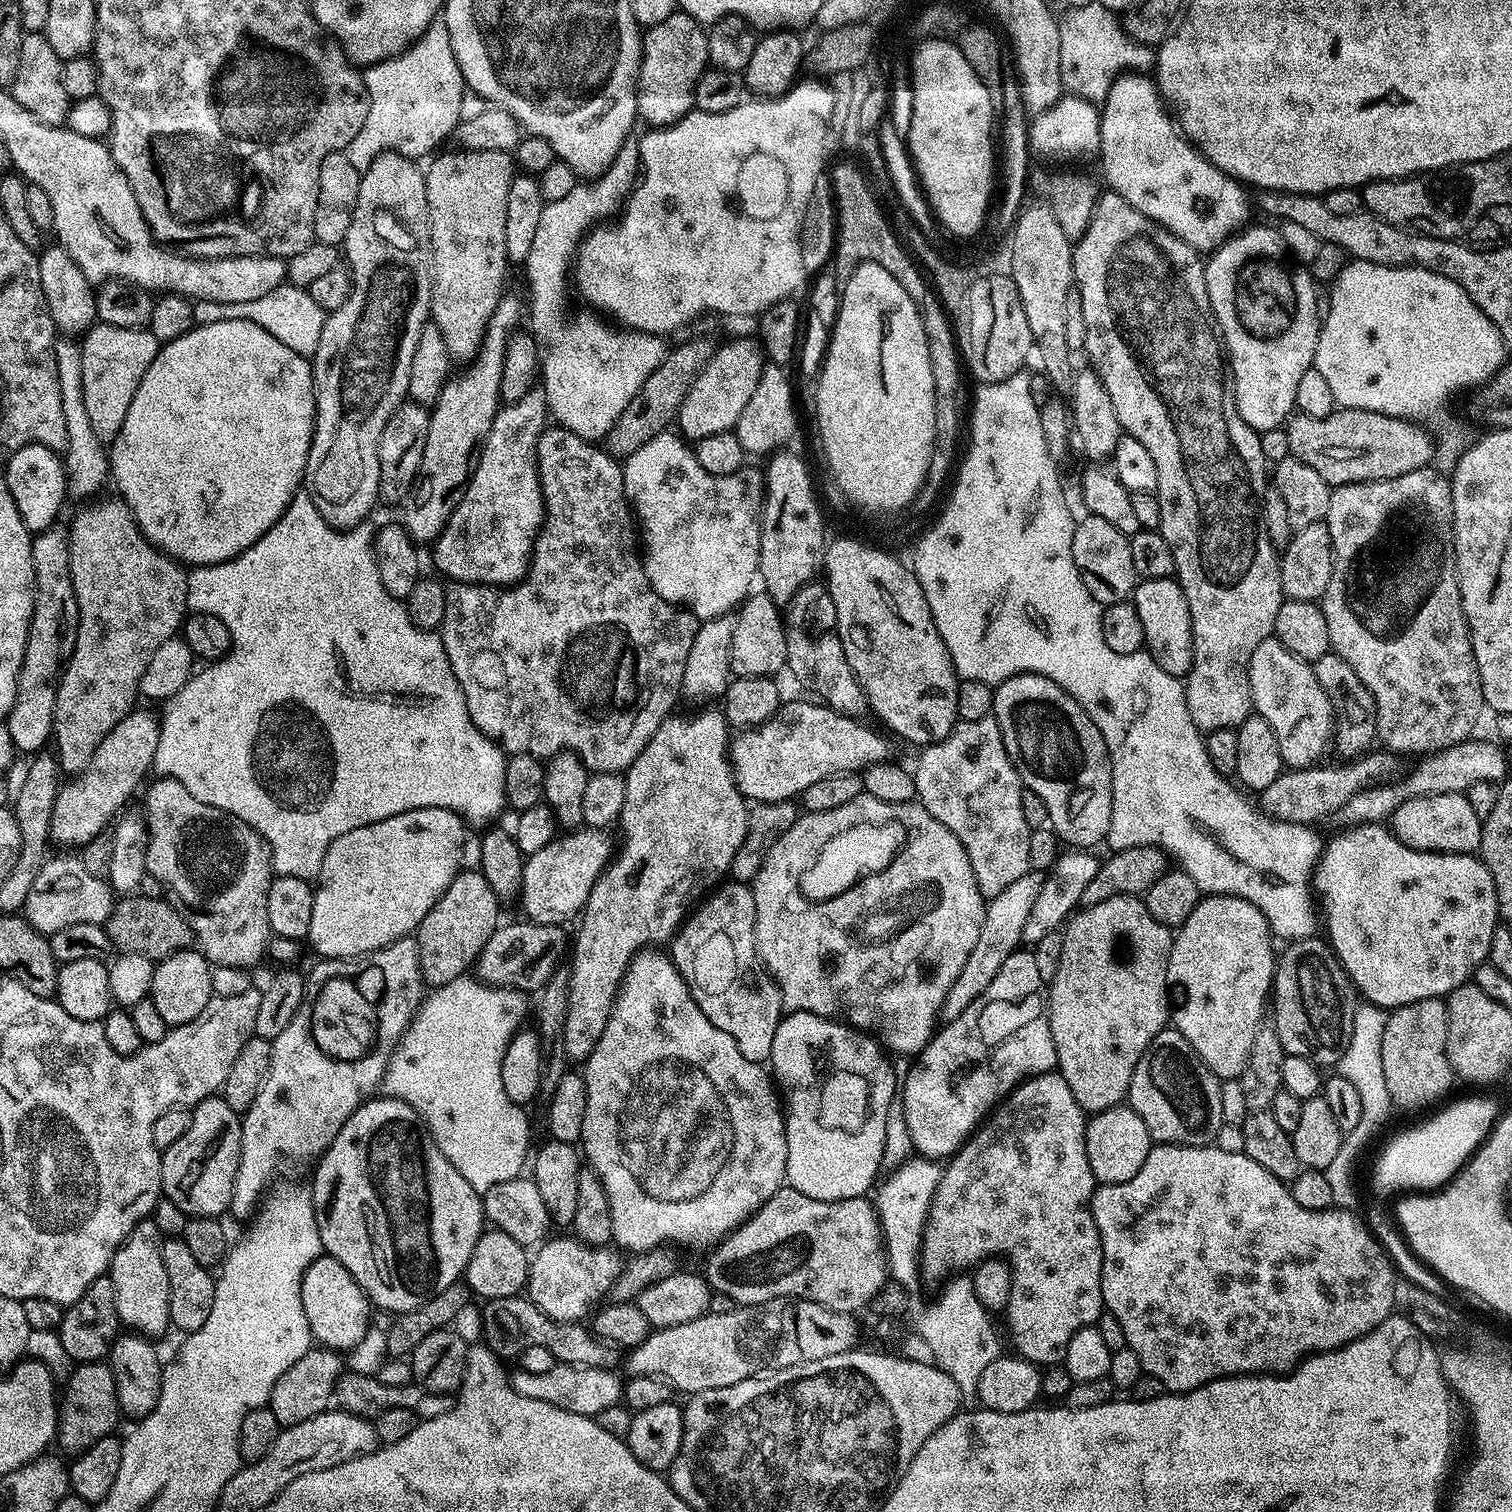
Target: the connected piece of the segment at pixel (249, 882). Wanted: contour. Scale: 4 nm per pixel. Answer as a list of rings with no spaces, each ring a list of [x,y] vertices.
[[[156,778],[153,781],[152,785],[150,785],[151,783],[147,785],[147,788],[149,787],[148,793],[144,796],[144,809],[142,809],[144,822],[148,825],[147,875],[158,878],[162,882],[168,903],[176,908],[180,917],[188,923],[199,951],[203,952],[209,964],[251,969],[252,964],[258,963],[262,958],[265,959],[270,939],[270,929],[266,918],[266,894],[274,879],[271,848],[268,847],[268,843],[264,841],[260,833],[254,831],[246,822],[242,822],[242,818],[238,818],[229,812],[223,812],[221,808],[206,806],[206,802],[198,802],[198,798],[194,798],[194,794],[190,794],[190,790],[186,790],[186,786],[182,786],[182,782],[167,778]]]

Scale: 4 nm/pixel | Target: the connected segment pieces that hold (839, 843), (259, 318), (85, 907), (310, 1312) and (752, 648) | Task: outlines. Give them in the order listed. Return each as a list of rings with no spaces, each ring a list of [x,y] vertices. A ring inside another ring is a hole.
[[[870,818],[858,824],[852,824],[838,834],[830,836],[818,850],[812,854],[812,864],[804,864],[804,870],[796,876],[796,894],[806,900],[816,900],[830,896],[842,890],[858,870],[880,868],[888,862],[896,844],[902,840],[902,824],[884,824],[884,818]]]
[[[287,282],[279,284],[274,290],[270,290],[270,294],[262,294],[262,298],[254,298],[254,302],[222,302],[219,304],[209,300],[198,300],[193,303],[192,309],[194,310],[194,325],[196,326],[226,322],[227,320],[249,320],[262,326],[262,330],[266,330],[266,334],[274,334],[274,338],[278,338],[278,342],[290,346],[290,350],[309,358],[318,350],[318,341],[322,338],[322,326],[326,319],[324,308],[318,306],[318,302],[314,302],[314,298],[310,298],[307,288],[296,288]]]
[[[75,855],[54,856],[45,859],[42,870],[38,870],[38,878],[34,878],[34,886],[30,886],[30,894],[22,909],[24,919],[34,930],[47,937],[53,936],[58,930],[66,930],[66,926],[103,926],[112,913],[114,903],[114,893],[107,879],[90,874]]]
[[[327,1254],[310,1262],[302,1278],[302,1310],[306,1310],[306,1322],[317,1345],[333,1350],[358,1347],[368,1332],[368,1308],[368,1295],[342,1262]]]
[[[763,590],[753,591],[745,596],[744,603],[735,613],[736,625],[728,649],[733,677],[770,676],[775,677],[779,668],[788,662],[788,643],[786,642],[786,624],[778,605]]]

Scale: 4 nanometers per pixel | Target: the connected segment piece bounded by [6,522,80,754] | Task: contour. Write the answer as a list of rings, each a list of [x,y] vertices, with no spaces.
[[[57,522],[51,528],[35,533],[32,538],[32,565],[36,597],[32,621],[26,642],[22,670],[14,706],[9,710],[6,723],[17,753],[36,754],[44,743],[53,739],[54,702],[60,685],[60,674],[72,656],[78,638],[78,602],[74,598],[74,582],[70,578],[70,546],[68,528]]]

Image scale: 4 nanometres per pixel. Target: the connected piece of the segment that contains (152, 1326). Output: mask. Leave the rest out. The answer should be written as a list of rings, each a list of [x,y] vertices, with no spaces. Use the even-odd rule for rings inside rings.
[[[150,1218],[144,1220],[134,1226],[132,1233],[120,1245],[110,1269],[121,1325],[145,1338],[157,1338],[170,1328],[170,1286],[166,1266],[162,1266],[161,1243],[158,1226]]]

